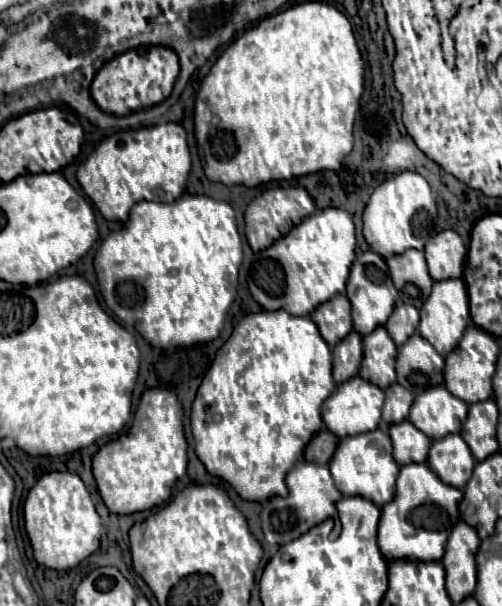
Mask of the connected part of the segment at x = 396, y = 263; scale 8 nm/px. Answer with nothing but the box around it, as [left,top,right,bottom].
[387,249,431,309]

